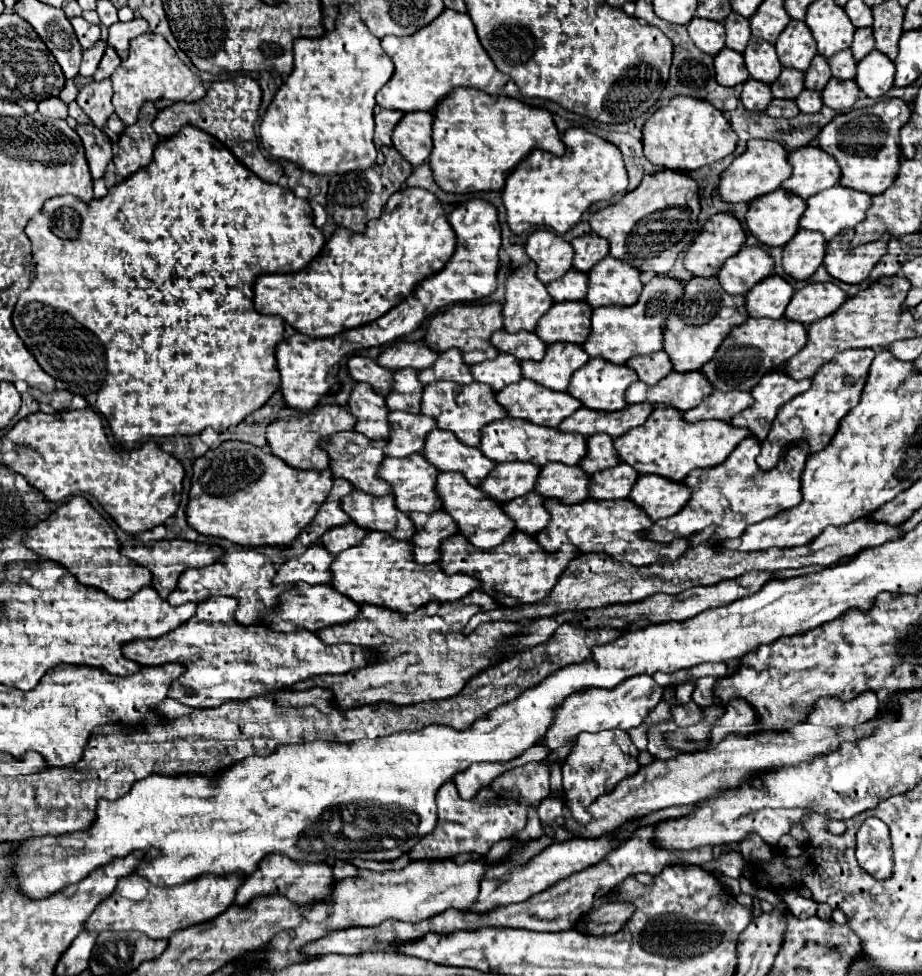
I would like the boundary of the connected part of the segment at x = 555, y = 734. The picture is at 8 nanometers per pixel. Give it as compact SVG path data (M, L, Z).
M641 674L634 676L634 680L626 680L622 688L616 688L614 692L602 692L602 688L596 688L594 692L586 692L586 696L570 696L566 700L566 708L558 712L558 720L554 720L554 728L546 732L544 744L552 750L570 744L578 732L600 732L610 728L622 728L630 730L644 722L648 712L662 700L664 688L654 682L652 676Z

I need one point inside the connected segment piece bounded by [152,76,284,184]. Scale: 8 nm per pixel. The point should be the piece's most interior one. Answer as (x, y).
(229, 110)

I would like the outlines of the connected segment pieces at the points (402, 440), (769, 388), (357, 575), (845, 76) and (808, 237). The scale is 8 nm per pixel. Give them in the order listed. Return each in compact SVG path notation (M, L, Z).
M390 412L388 424L390 436L388 444L384 446L384 454L394 458L406 458L414 452L422 452L426 434L436 428L434 418L408 412Z
M770 372L770 376L762 376L760 384L754 386L752 396L754 404L740 412L730 420L736 428L746 428L750 434L758 436L758 442L766 440L770 426L780 410L788 400L806 392L810 388L810 380L790 380L784 372Z
M368 532L368 536L360 544L348 548L346 552L340 552L330 564L330 572L330 586L338 588L338 592L348 596L356 604L384 606L404 614L414 612L434 600L458 600L478 588L478 580L470 580L470 576L446 576L438 568L438 564L416 564L412 556L412 544L404 540L394 540L384 532Z
M842 50L828 58L828 64L832 68L832 76L838 80L854 80L856 76L856 60L852 58L852 50Z
M798 230L796 236L784 246L784 272L794 280L808 280L822 264L824 252L826 240L820 232Z

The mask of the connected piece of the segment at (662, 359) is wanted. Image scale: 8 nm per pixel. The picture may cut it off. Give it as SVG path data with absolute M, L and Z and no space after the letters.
M654 352L650 356L632 356L626 362L628 368L632 368L638 378L650 386L658 384L662 378L666 378L672 370L670 370L670 358L666 356L666 352Z

